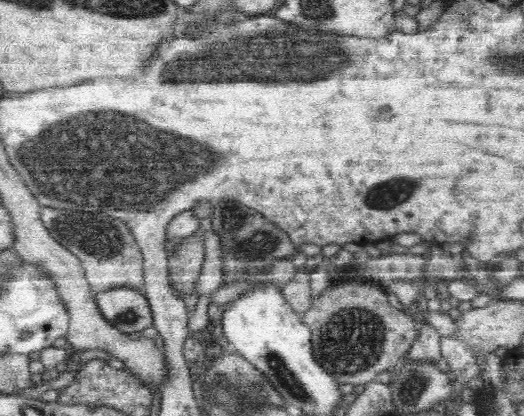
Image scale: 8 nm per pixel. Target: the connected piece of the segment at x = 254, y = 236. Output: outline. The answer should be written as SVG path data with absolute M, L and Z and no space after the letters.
M221 200L214 206L210 218L212 231L221 240L222 259L225 261L223 285L256 277L261 272L267 271L276 261L292 257L298 251L285 231L263 214L247 207L242 200Z

